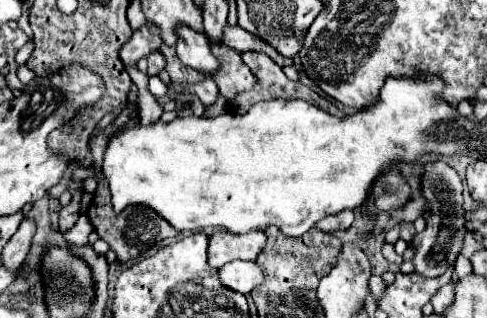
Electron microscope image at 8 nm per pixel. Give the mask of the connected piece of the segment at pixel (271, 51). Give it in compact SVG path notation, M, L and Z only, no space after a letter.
M238 25L236 27L226 27L226 37L224 37L224 45L236 49L238 53L246 53L246 51L256 51L256 53L264 53L268 55L276 65L280 67L286 67L286 65L292 65L292 59L286 59L282 57L274 47L262 43L262 39L254 37L252 33L246 33L244 29L240 29Z

